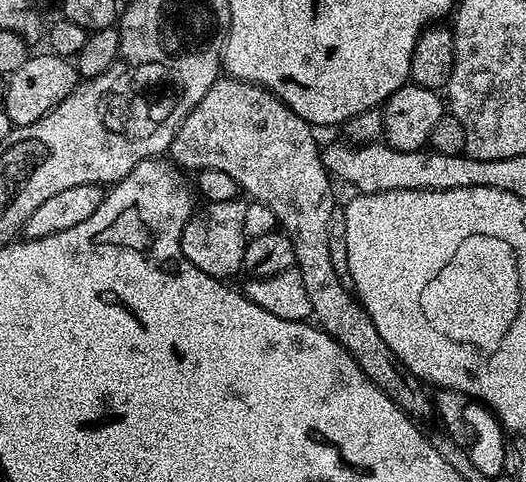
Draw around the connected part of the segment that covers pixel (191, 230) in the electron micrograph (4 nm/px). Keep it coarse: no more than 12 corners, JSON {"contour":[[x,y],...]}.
{"contour":[[246,201],[206,203],[181,253],[222,282],[243,269]]}

